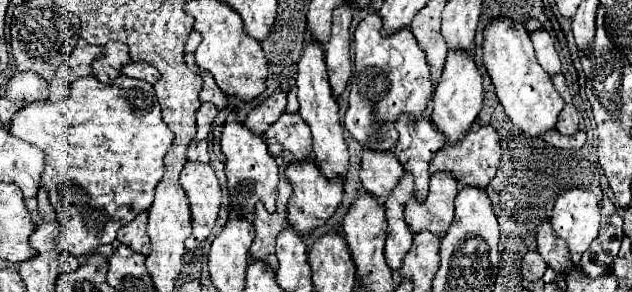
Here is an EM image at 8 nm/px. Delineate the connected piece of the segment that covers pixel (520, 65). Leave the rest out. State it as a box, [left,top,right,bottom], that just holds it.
[483,17,563,137]

